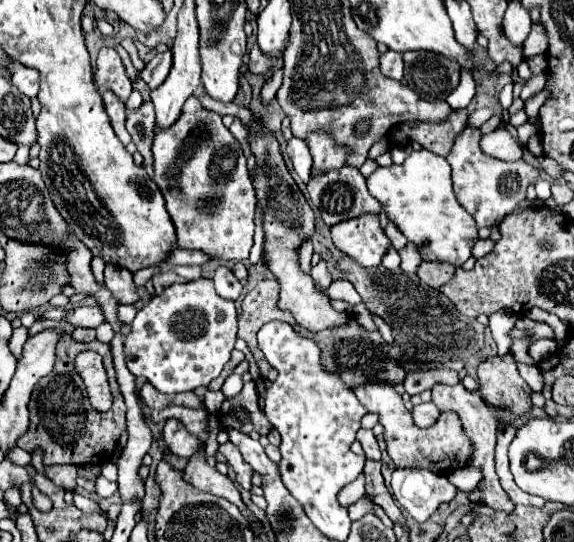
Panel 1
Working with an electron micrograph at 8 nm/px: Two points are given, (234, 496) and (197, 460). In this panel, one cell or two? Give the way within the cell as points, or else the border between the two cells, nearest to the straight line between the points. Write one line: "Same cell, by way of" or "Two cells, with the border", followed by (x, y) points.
Same cell, by way of (214, 478)

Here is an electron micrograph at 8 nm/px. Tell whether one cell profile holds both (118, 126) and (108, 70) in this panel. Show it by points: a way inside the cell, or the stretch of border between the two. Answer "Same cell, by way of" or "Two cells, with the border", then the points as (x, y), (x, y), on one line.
Two cells, with the border (101, 91), (108, 90), (109, 92), (114, 93), (114, 95), (123, 104), (125, 104)

